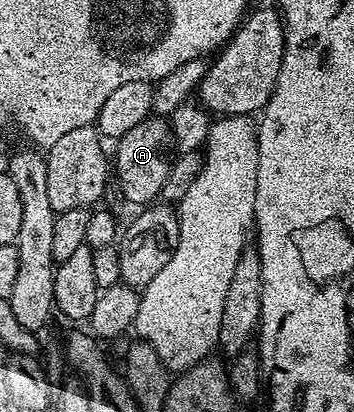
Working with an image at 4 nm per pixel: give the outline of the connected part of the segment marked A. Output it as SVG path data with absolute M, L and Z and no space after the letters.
M151 116L144 119L132 132L123 138L117 139L118 151L112 154L112 174L118 177L118 186L122 194L130 202L135 202L135 207L142 208L153 203L162 193L164 180L168 180L172 157L170 150L175 149L174 133L170 131L167 119Z

